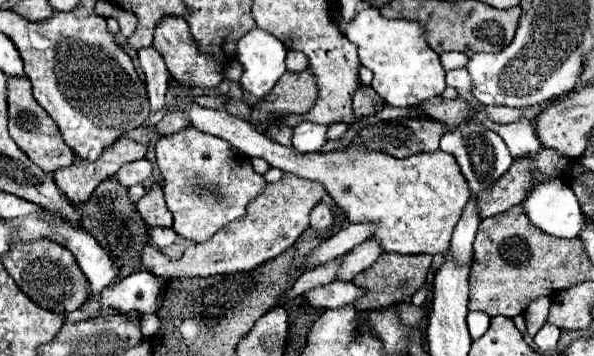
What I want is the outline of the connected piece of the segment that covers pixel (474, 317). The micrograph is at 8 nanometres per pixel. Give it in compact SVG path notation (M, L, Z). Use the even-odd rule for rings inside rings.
M469 312L467 314L467 326L469 326L469 334L473 340L481 338L481 334L487 332L487 328L491 324L489 320L491 320L491 316L483 314L483 312Z

